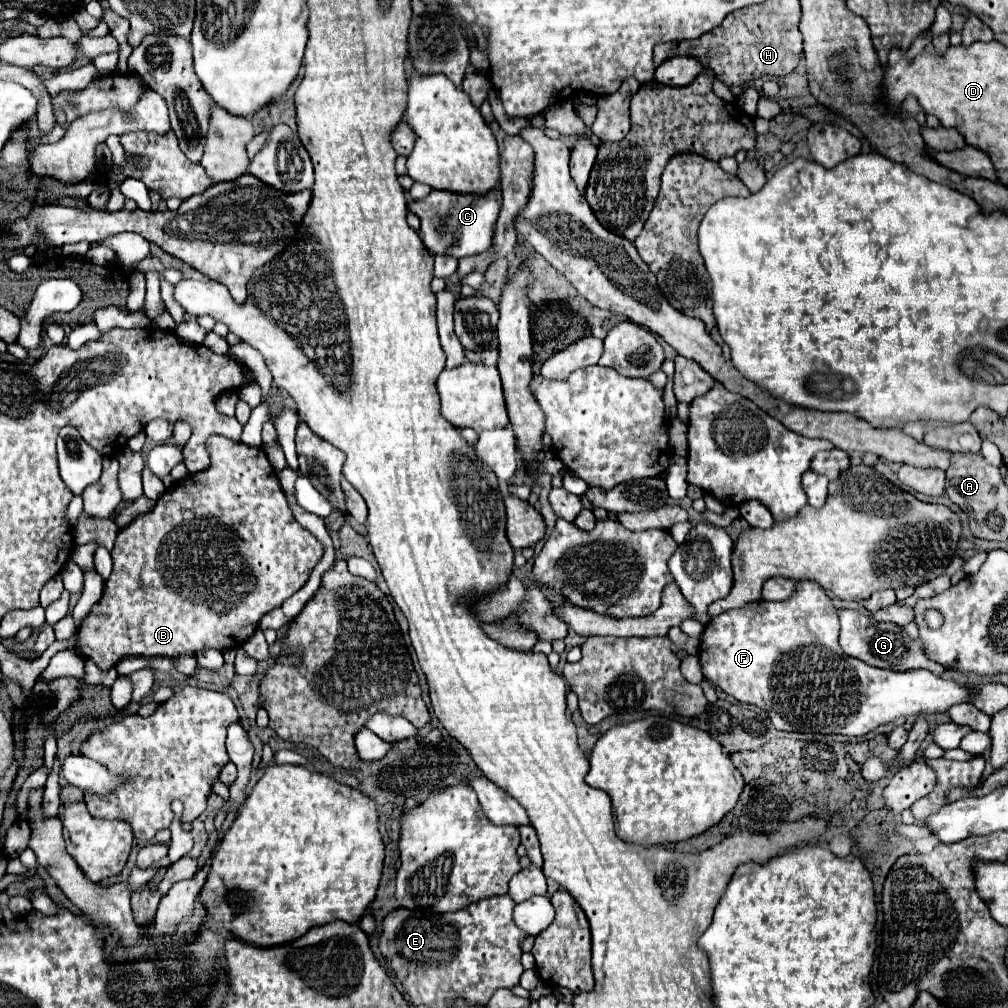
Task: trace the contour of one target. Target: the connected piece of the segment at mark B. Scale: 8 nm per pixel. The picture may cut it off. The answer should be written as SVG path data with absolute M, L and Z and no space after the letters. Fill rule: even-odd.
M211 436L207 440L207 450L211 454L211 466L207 470L197 472L193 476L187 476L177 486L169 488L169 492L165 492L157 500L157 504L155 504L155 508L151 512L137 516L131 524L121 528L119 534L117 534L115 546L111 550L113 572L111 572L111 576L105 582L103 596L91 608L91 612L85 616L81 626L77 628L79 652L85 658L93 660L105 672L115 668L115 664L121 662L125 656L145 656L145 658L167 656L167 658L177 658L181 654L197 654L203 648L229 650L229 648L241 646L255 632L255 628L257 628L257 624L259 624L263 614L267 614L273 608L281 606L283 600L287 600L299 588L303 588L303 584L309 580L311 570L315 568L315 564L323 556L323 544L293 518L293 514L289 510L289 504L285 500L285 494L283 494L283 490L279 486L279 480L277 480L277 476L273 476L275 470L269 464L267 454L261 448L251 448L247 444L233 442L233 440L225 438L225 436Z

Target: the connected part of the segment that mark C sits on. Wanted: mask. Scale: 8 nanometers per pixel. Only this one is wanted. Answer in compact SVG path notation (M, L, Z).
M433 190L427 198L411 200L409 212L419 216L421 220L421 240L429 248L431 254L447 254L455 258L481 254L491 248L493 226L499 216L501 202L495 194L477 196L477 194L451 194Z

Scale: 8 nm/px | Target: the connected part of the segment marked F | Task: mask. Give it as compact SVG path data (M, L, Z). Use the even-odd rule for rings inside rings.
M801 580L795 592L783 602L759 600L711 618L701 636L699 662L705 680L739 702L759 706L769 714L773 726L785 732L863 736L895 718L917 716L921 712L947 712L951 706L969 700L969 692L963 686L953 680L943 680L929 670L893 672L851 658L841 650L837 636L839 616L831 598L817 582Z

